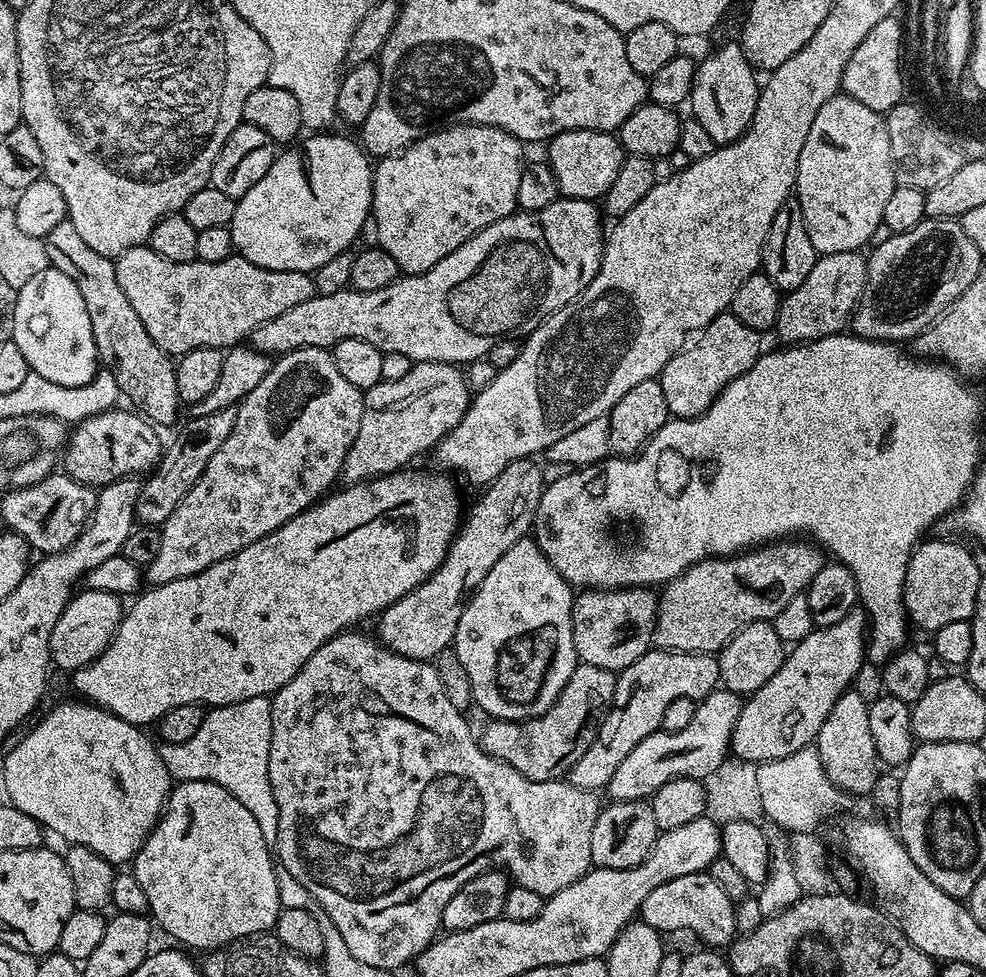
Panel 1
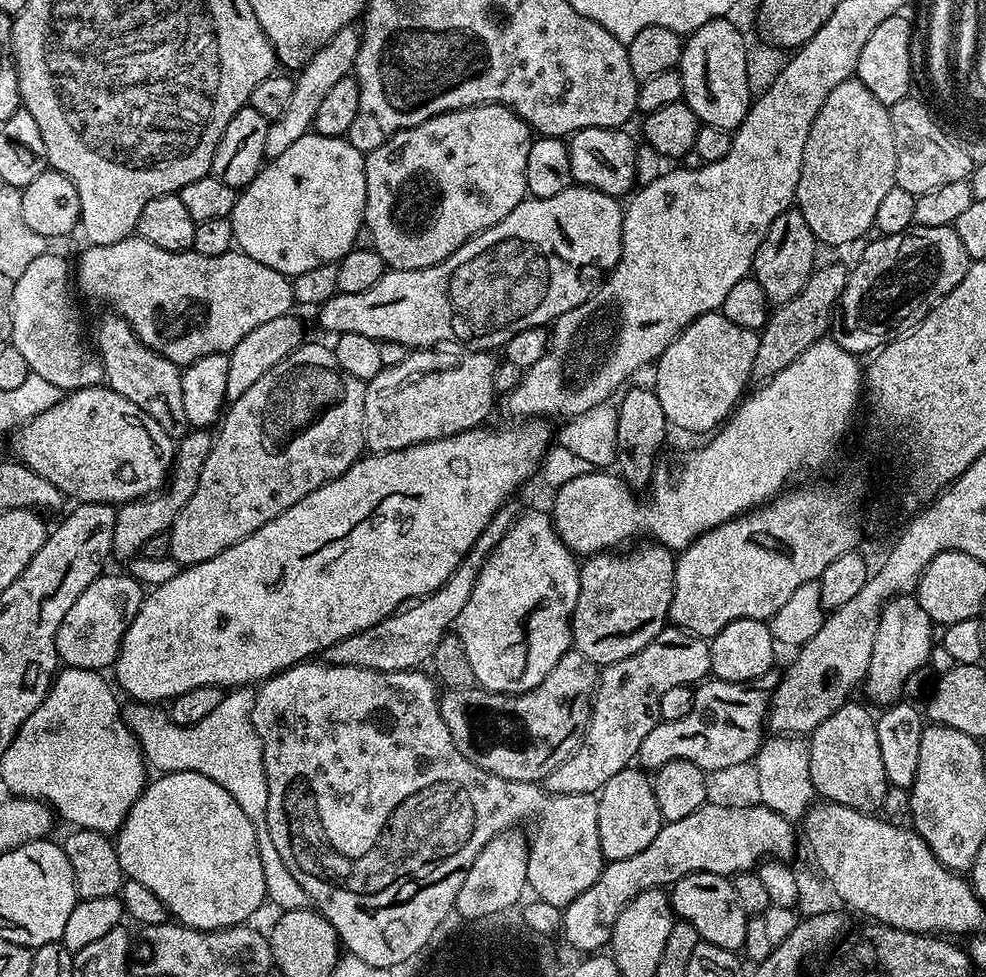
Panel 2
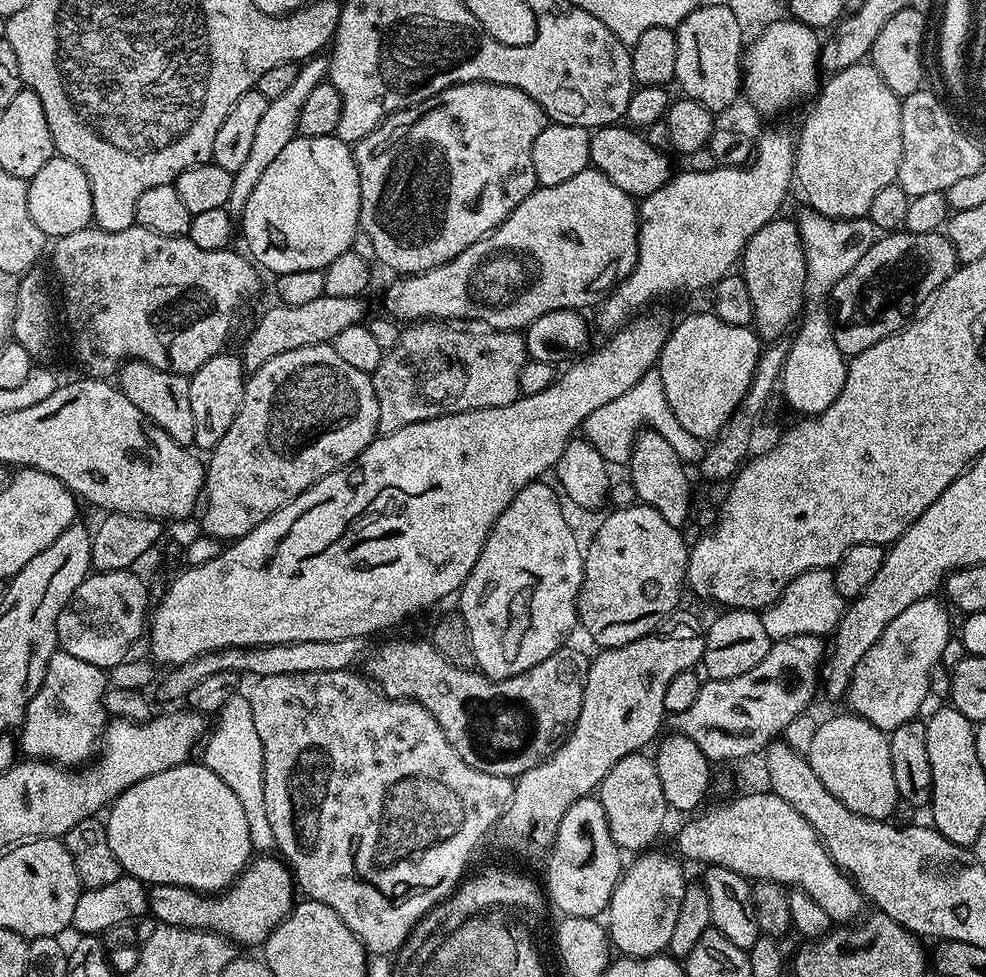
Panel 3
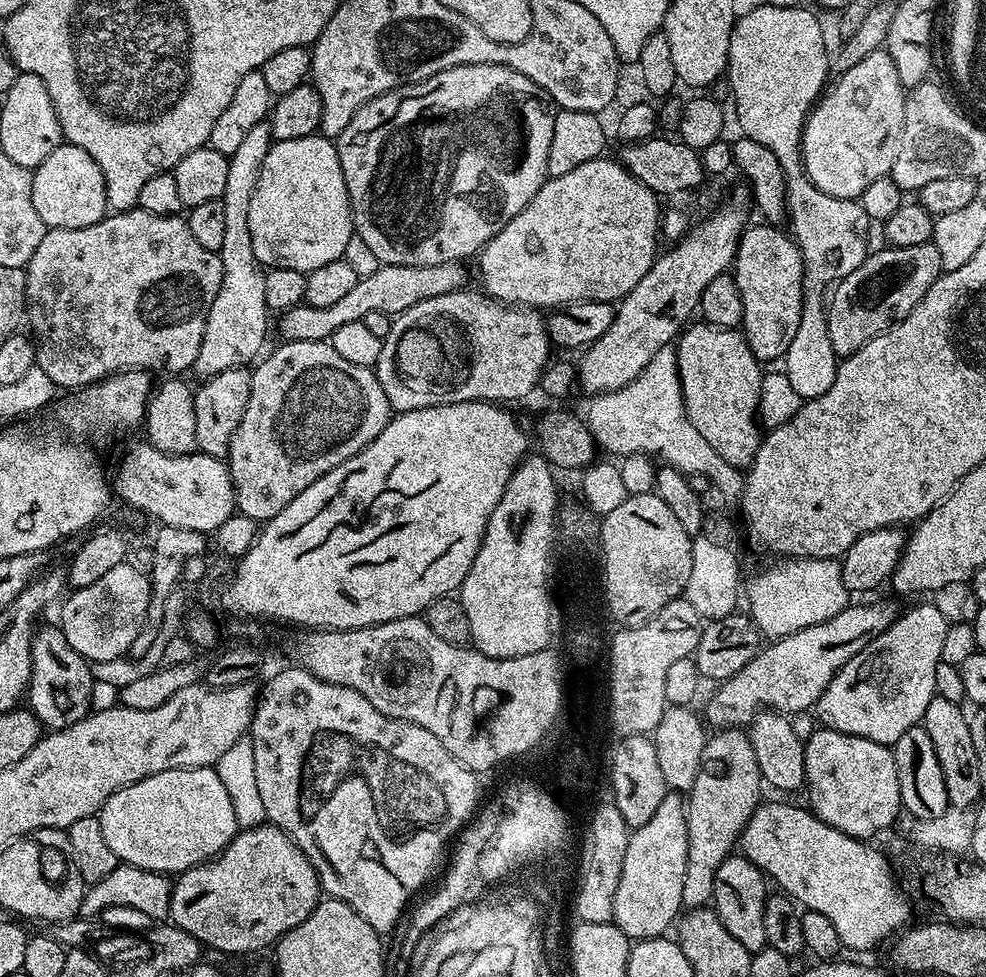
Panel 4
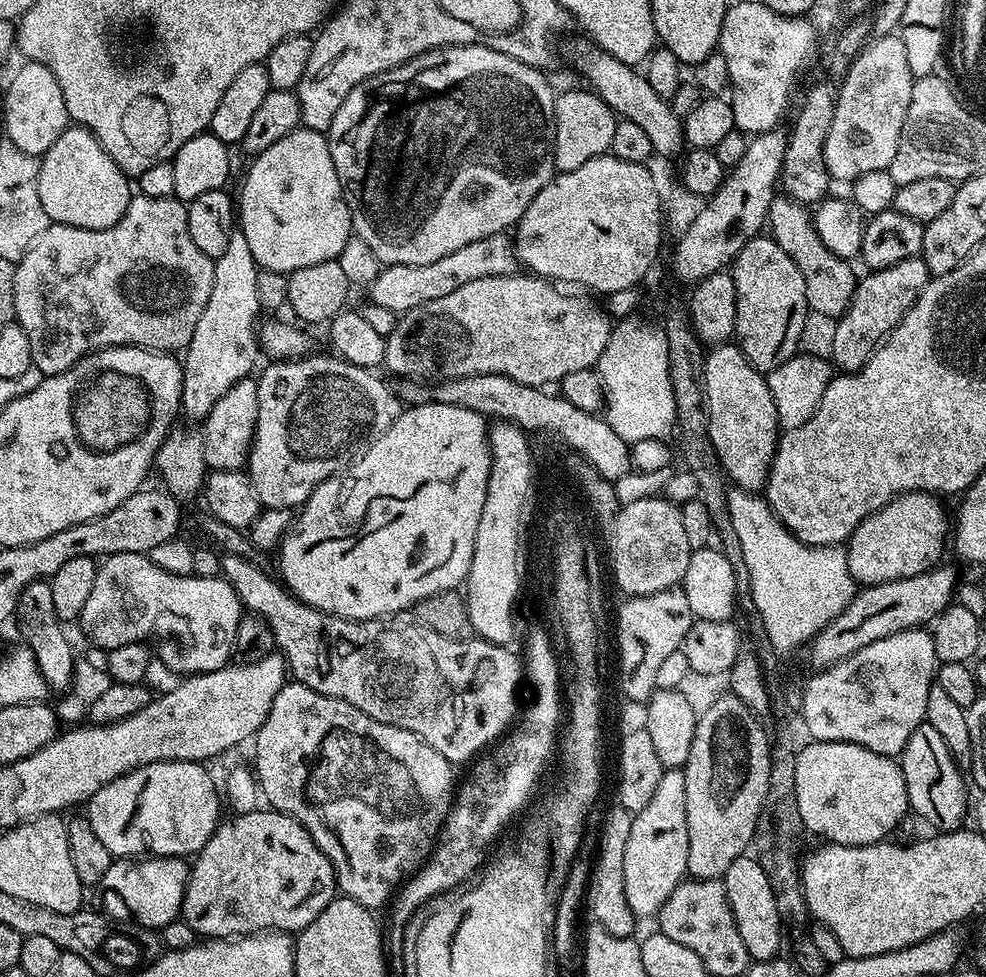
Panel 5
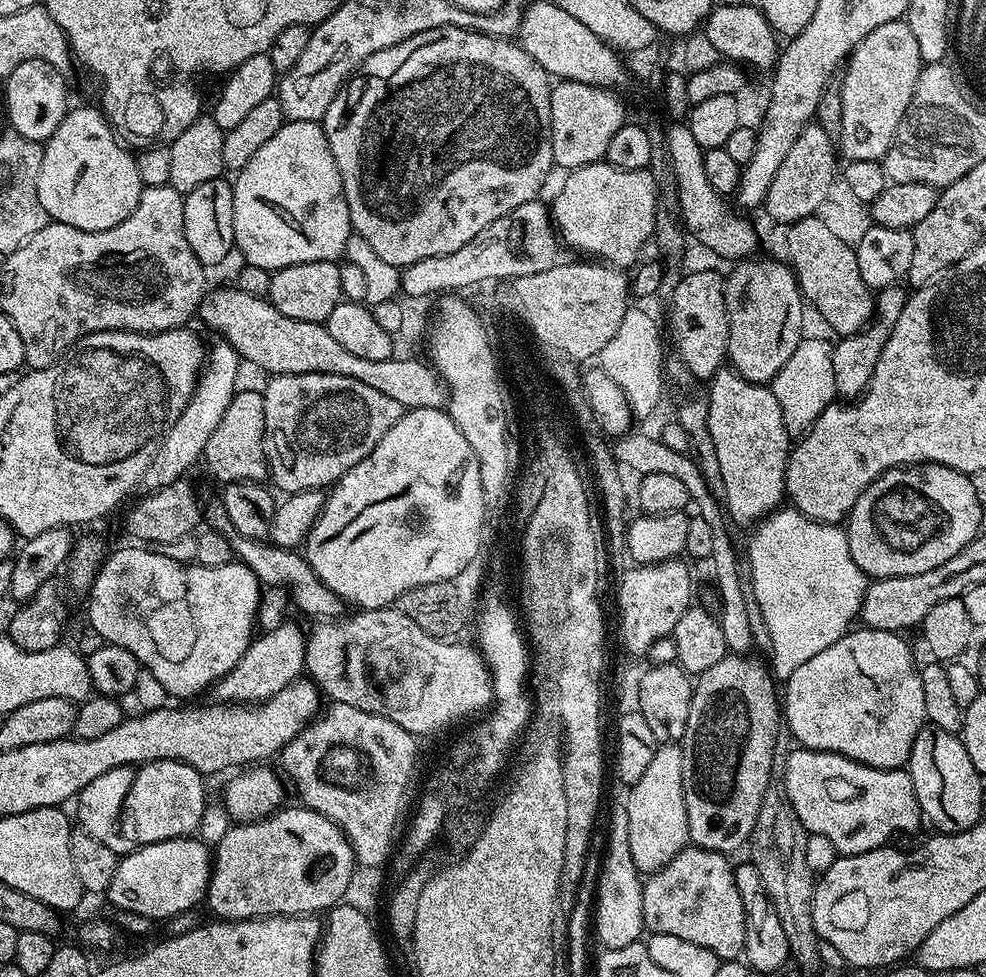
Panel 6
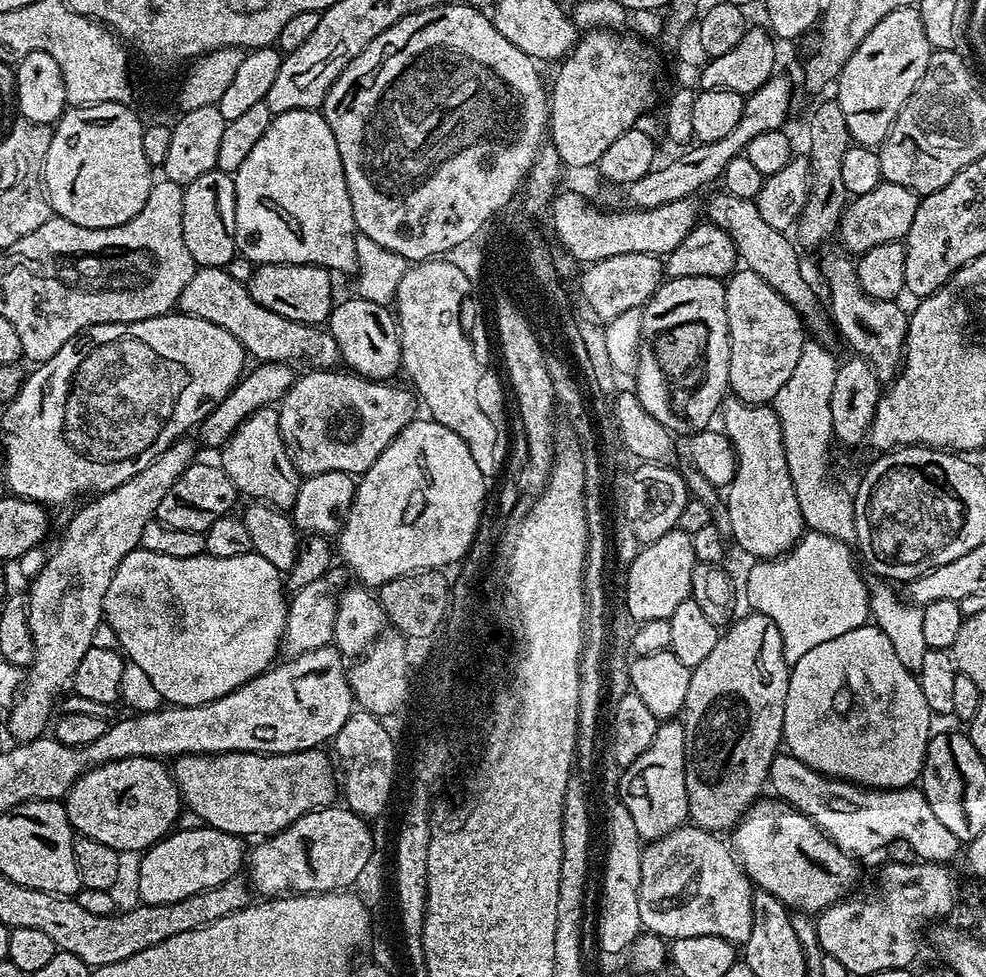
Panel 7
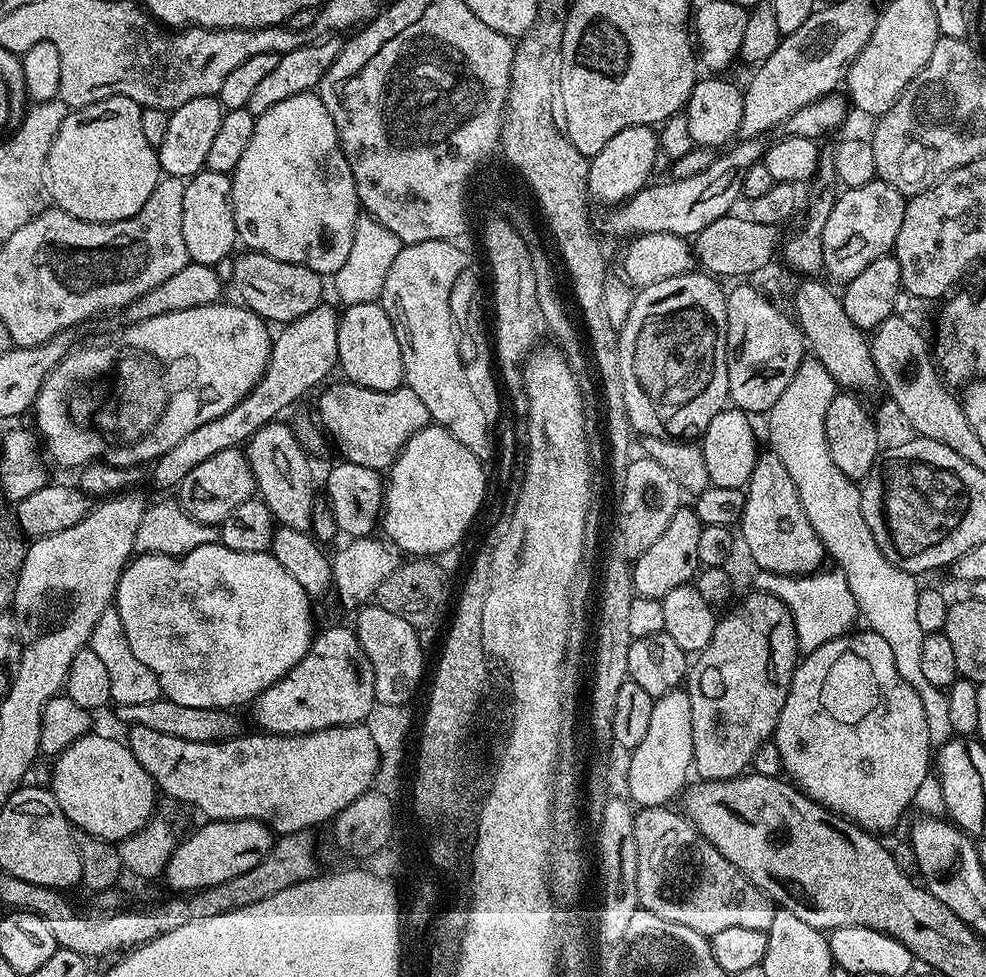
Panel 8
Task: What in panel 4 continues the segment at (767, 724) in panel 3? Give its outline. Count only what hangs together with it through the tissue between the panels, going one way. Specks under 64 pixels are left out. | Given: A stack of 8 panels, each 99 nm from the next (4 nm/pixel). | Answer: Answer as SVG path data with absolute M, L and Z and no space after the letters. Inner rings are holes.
M876 600L873 604L853 603L834 614L834 618L818 622L818 626L806 626L794 634L779 637L769 643L772 644L769 648L761 647L756 656L750 658L742 670L738 670L738 674L717 687L720 689L708 704L707 723L716 730L748 726L761 706L785 714L815 709L834 674L838 674L838 670L842 670L842 666L846 666L846 662L850 662L858 650L878 638L878 634L885 632L896 621L897 601L892 600Z

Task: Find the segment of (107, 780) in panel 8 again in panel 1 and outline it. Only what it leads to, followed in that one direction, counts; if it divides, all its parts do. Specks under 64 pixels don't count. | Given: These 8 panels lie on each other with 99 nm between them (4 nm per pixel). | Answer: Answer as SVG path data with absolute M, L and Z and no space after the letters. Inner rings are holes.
M182 780L169 792L168 802L164 806L164 811L161 812L159 820L156 821L152 831L148 833L140 849L136 851L136 859L131 861L130 871L136 875L138 886L142 886L142 890L146 894L148 912L159 931L161 928L166 935L173 936L177 940L173 941L185 949L200 948L199 950L211 950L221 948L223 944L240 940L244 936L264 934L269 930L275 929L276 920L280 917L281 909L280 899L278 898L277 867L278 864L274 859L273 849L266 842L266 838L262 838L262 829L258 827L258 821L252 817L250 810L246 810L246 806L242 806L242 802L238 802L238 798L234 798L234 794L222 790L222 786L218 786L209 780Z

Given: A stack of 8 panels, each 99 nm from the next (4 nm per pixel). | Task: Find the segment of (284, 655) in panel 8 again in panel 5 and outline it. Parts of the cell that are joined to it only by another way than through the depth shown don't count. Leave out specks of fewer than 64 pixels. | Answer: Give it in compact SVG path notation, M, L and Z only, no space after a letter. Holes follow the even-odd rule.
M114 553L96 569L94 586L86 598L86 604L78 617L78 625L89 636L95 647L111 650L127 643L156 640L154 652L170 670L179 674L213 672L225 667L233 659L234 634L238 634L238 622L242 615L240 596L229 586L223 575L179 576L154 566L142 553Z

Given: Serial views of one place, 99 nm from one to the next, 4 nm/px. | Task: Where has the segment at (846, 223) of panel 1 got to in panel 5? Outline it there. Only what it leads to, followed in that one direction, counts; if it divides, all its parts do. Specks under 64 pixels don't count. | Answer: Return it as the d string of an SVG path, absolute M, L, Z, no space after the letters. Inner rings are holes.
M899 35L876 36L864 45L846 78L839 81L834 122L830 122L830 134L824 140L826 170L833 181L851 182L870 170L888 169L894 162L913 79Z

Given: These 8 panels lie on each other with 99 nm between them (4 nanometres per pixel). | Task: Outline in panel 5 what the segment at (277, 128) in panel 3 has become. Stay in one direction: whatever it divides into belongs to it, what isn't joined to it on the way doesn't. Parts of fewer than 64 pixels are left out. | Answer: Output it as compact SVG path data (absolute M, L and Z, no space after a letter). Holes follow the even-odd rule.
M234 230L226 251L214 262L214 287L210 289L210 302L206 302L206 310L202 310L198 326L194 326L194 338L190 338L188 347L182 352L184 373L180 411L185 417L188 415L196 422L204 421L214 402L218 402L230 386L253 375L256 355L259 357L262 352L258 339L262 309L258 302L257 282L258 265L254 254L250 254L250 242L246 242L244 232Z

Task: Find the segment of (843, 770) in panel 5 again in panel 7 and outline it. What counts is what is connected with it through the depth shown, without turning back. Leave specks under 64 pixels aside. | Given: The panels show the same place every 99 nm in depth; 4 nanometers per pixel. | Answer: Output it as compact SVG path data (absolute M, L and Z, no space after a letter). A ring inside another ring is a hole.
M786 750L777 752L770 762L768 784L773 788L775 799L784 800L794 806L806 818L814 821L844 852L852 856L863 858L871 852L884 850L894 839L904 838L914 846L914 854L924 862L934 864L948 864L956 855L961 855L962 842L954 838L952 831L936 817L934 810L930 810L930 802L926 802L923 791L919 787L907 788L862 788L859 784L851 784L849 780L837 780L834 776L823 776L818 770L806 766L798 758L794 758Z

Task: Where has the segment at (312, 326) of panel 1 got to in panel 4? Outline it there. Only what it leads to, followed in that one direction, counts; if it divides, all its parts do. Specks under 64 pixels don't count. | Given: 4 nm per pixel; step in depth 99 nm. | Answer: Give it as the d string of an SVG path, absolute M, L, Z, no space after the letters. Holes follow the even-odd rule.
M601 158L590 162L582 162L582 166L578 166L578 170L570 170L570 174L562 174L545 180L543 186L538 190L538 194L534 194L534 198L530 198L528 205L518 214L514 214L514 218L510 218L510 222L506 222L503 230L479 252L481 284L479 284L479 287L487 295L494 300L499 300L501 304L523 306L533 310L555 310L566 304L577 304L579 300L619 302L624 299L626 294L630 294L630 290L634 290L634 286L638 286L638 282L642 282L646 270L650 270L650 266L656 261L658 255L656 239L659 241L662 236L661 201L655 192L652 192L646 186L642 186L642 182L638 182L638 178L634 178L634 174L630 174L619 159L608 159Z

